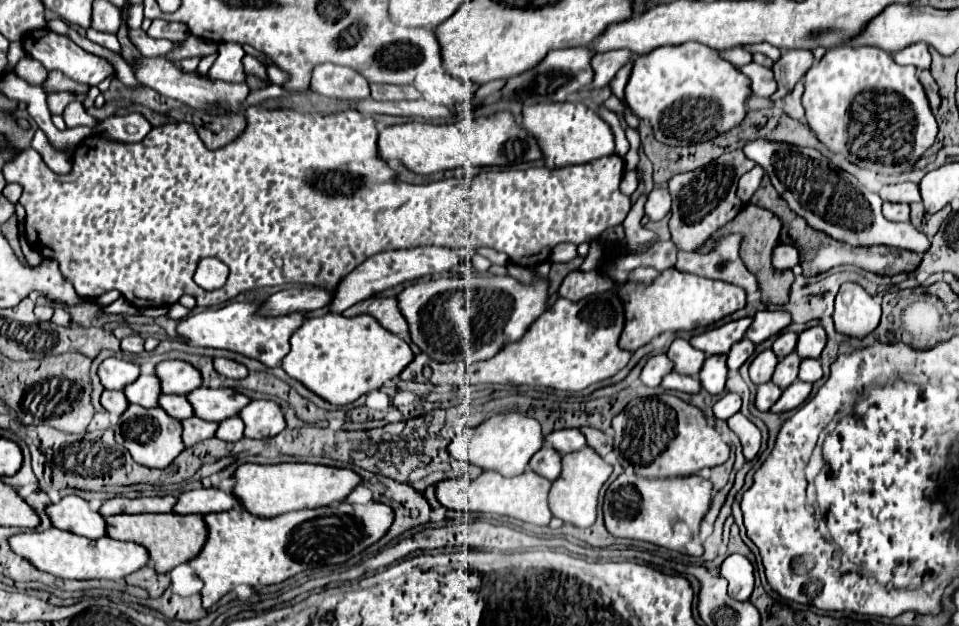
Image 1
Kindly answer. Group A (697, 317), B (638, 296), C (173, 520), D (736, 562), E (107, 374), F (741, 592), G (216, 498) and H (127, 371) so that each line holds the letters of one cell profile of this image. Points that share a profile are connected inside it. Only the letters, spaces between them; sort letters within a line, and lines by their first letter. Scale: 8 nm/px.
A B
C
D F
E H
G

